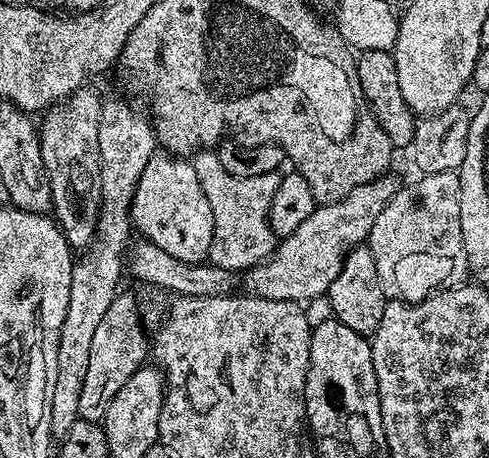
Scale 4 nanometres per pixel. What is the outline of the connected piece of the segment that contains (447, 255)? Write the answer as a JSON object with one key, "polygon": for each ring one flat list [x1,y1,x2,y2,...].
{"polygon":[[445,171,444,173,432,173,431,175,422,175,418,177,415,183,399,186,395,195,384,205,380,217,376,217,376,225,372,225,368,246,372,257,376,261,376,273,382,286,382,291,386,294,387,300,397,301,399,303,419,303,424,301,430,295,435,294,443,285,449,284,453,275,466,275,468,268,466,265,466,250,462,240,462,230,460,229,460,177,457,171]]}

